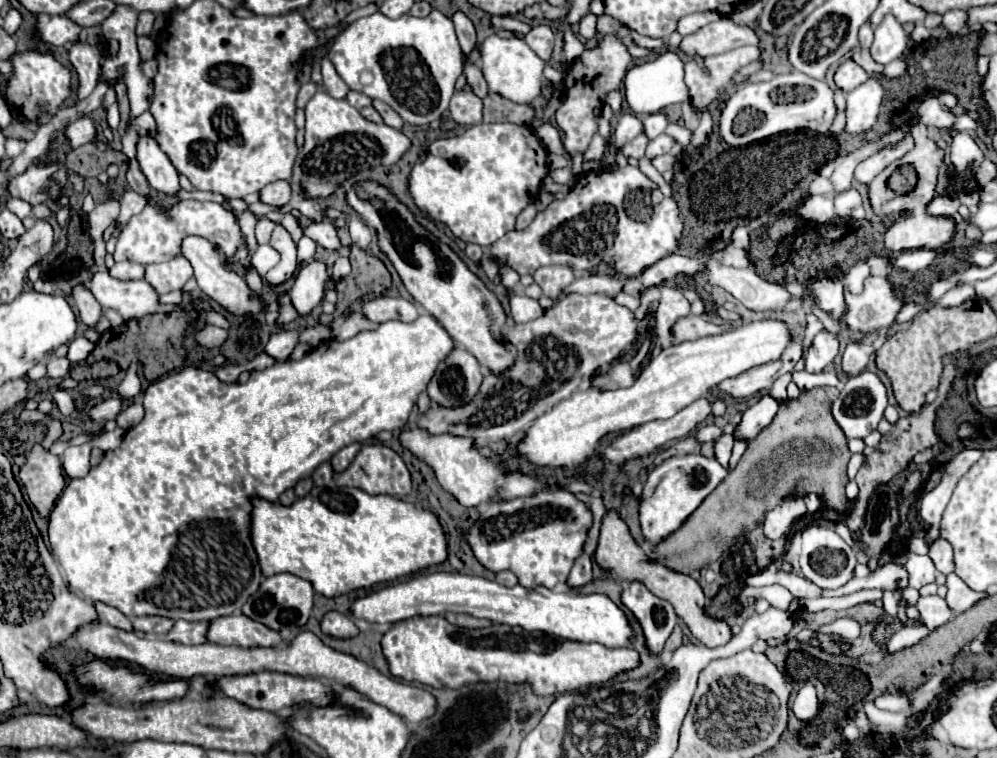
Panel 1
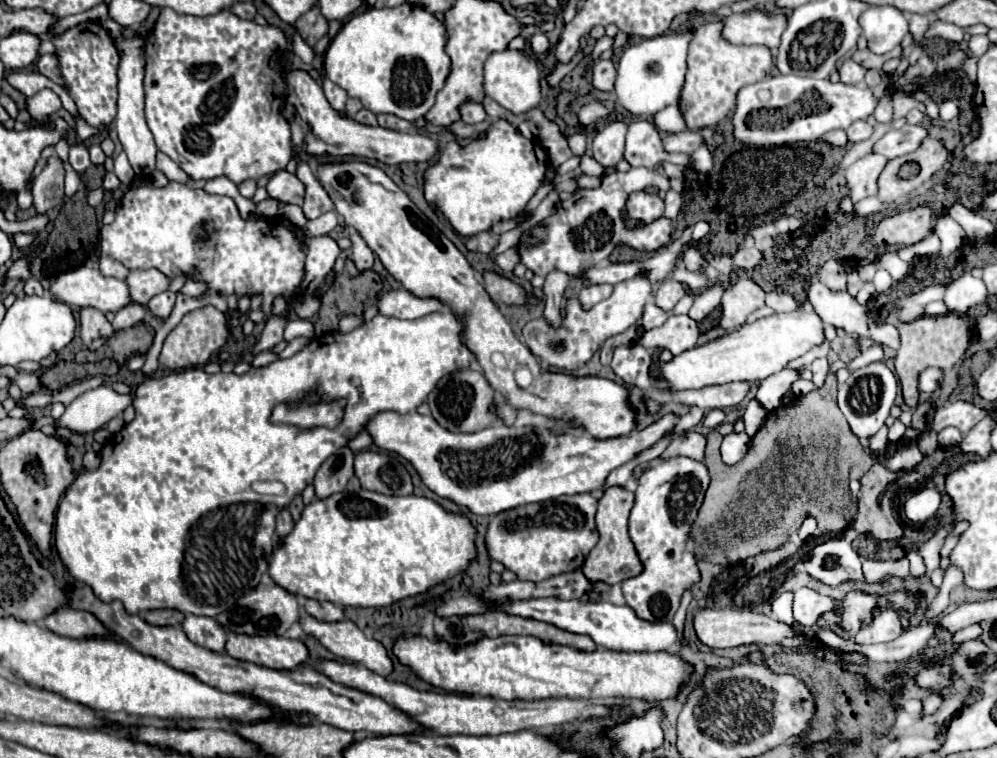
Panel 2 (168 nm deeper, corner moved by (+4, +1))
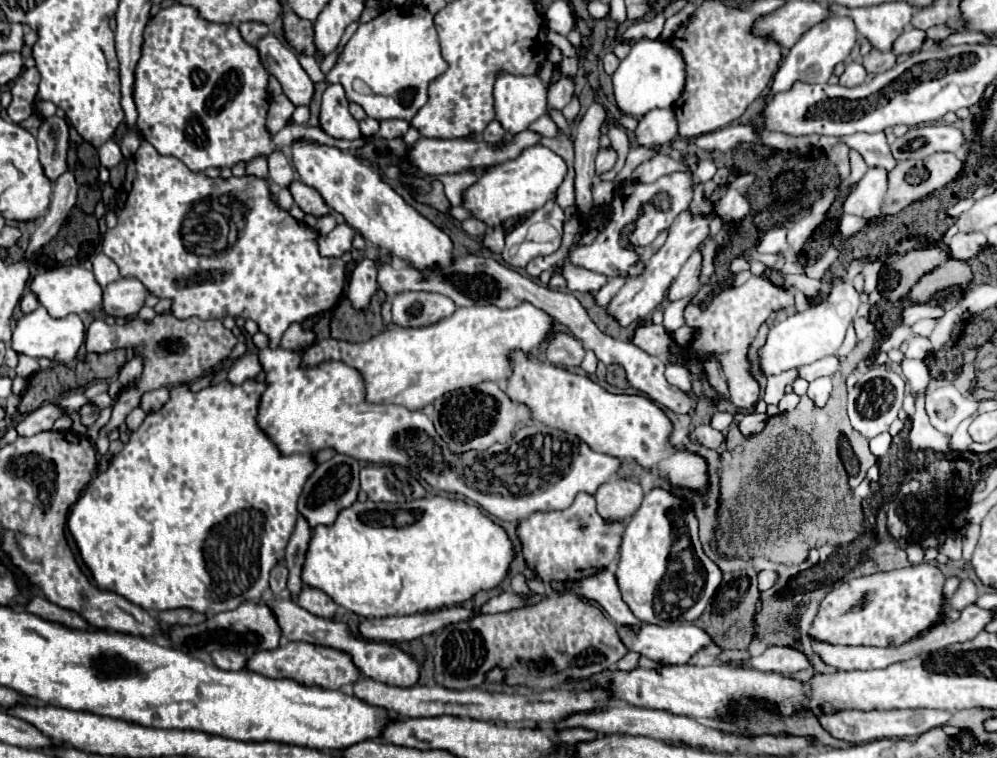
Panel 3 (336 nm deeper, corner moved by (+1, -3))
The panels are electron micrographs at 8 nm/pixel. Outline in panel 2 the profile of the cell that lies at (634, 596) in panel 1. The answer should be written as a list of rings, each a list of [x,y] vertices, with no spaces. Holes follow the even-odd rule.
[[[664,459],[656,467],[650,467],[638,479],[636,503],[628,517],[630,539],[642,561],[642,573],[622,581],[622,593],[626,603],[638,617],[652,623],[672,621],[674,611],[680,607],[682,593],[700,581],[700,569],[696,557],[686,549],[690,527],[704,501],[710,477],[704,463],[694,459]]]

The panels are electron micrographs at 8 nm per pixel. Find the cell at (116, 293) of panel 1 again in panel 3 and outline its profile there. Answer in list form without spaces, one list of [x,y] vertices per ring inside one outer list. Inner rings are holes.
[[[59,267],[53,271],[39,273],[29,283],[31,291],[37,295],[39,303],[47,307],[51,317],[67,317],[69,313],[95,313],[103,305],[103,287],[97,283],[93,271],[85,267]]]

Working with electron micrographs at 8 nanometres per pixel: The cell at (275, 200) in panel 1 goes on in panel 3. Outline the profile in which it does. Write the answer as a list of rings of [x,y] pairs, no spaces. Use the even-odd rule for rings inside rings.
[[[293,181],[289,185],[289,191],[291,191],[295,203],[301,207],[303,213],[311,213],[315,217],[329,213],[329,207],[323,201],[323,197],[319,197],[319,193],[315,189],[311,189],[309,185],[303,185],[301,181]]]

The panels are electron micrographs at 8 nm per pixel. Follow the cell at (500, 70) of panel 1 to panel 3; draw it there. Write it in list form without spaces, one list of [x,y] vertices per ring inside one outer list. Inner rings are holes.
[[[499,71],[493,95],[497,121],[505,127],[505,131],[511,133],[525,131],[533,121],[537,121],[547,111],[547,85],[543,85],[537,75],[511,75],[507,71]]]

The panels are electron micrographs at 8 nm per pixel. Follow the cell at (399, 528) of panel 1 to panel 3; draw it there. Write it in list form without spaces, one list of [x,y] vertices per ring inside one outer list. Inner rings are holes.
[[[439,495],[411,503],[355,501],[351,507],[339,511],[333,525],[317,525],[311,531],[301,579],[355,615],[391,617],[461,605],[477,591],[497,587],[505,579],[511,559],[511,541],[505,531],[475,505]]]

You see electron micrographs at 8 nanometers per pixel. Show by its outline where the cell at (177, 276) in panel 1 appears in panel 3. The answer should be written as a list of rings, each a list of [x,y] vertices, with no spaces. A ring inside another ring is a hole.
[[[119,279],[105,287],[103,311],[113,317],[135,317],[147,297],[149,291],[139,279]]]

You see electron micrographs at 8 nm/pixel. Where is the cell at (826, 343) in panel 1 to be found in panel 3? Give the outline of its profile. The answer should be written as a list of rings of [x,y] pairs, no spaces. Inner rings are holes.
[[[819,377],[809,383],[807,395],[815,401],[817,407],[823,407],[827,403],[829,393],[831,393],[831,377]]]

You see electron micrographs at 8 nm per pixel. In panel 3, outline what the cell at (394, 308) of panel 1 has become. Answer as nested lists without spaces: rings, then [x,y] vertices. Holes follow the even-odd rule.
[[[407,291],[393,299],[393,323],[401,327],[431,325],[443,317],[453,315],[455,309],[455,303],[439,293]]]

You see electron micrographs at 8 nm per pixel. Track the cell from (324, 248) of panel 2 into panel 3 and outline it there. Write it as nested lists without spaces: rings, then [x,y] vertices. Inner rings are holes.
[[[339,223],[329,235],[319,239],[321,257],[341,257],[347,249],[351,249],[353,229],[347,223]]]

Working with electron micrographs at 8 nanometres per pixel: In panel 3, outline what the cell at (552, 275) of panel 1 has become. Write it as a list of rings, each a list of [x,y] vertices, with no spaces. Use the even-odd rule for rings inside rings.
[[[553,331],[547,339],[547,361],[553,365],[581,365],[583,343],[565,331]]]

